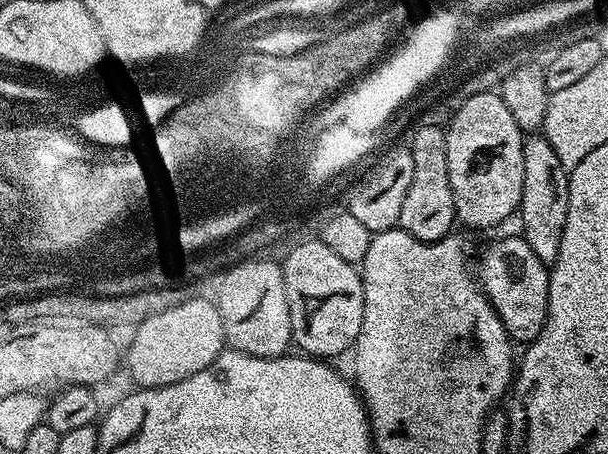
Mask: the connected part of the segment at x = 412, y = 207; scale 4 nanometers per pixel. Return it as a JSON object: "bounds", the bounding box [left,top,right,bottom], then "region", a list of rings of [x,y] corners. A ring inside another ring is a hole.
{"bounds":[398,127,456,243],"region":[[[429,127],[418,132],[417,137],[409,139],[412,151],[412,184],[408,195],[404,195],[404,207],[400,207],[398,225],[404,232],[427,243],[447,236],[456,225],[452,183],[448,179],[448,157],[445,154],[444,135],[441,129]]]}

